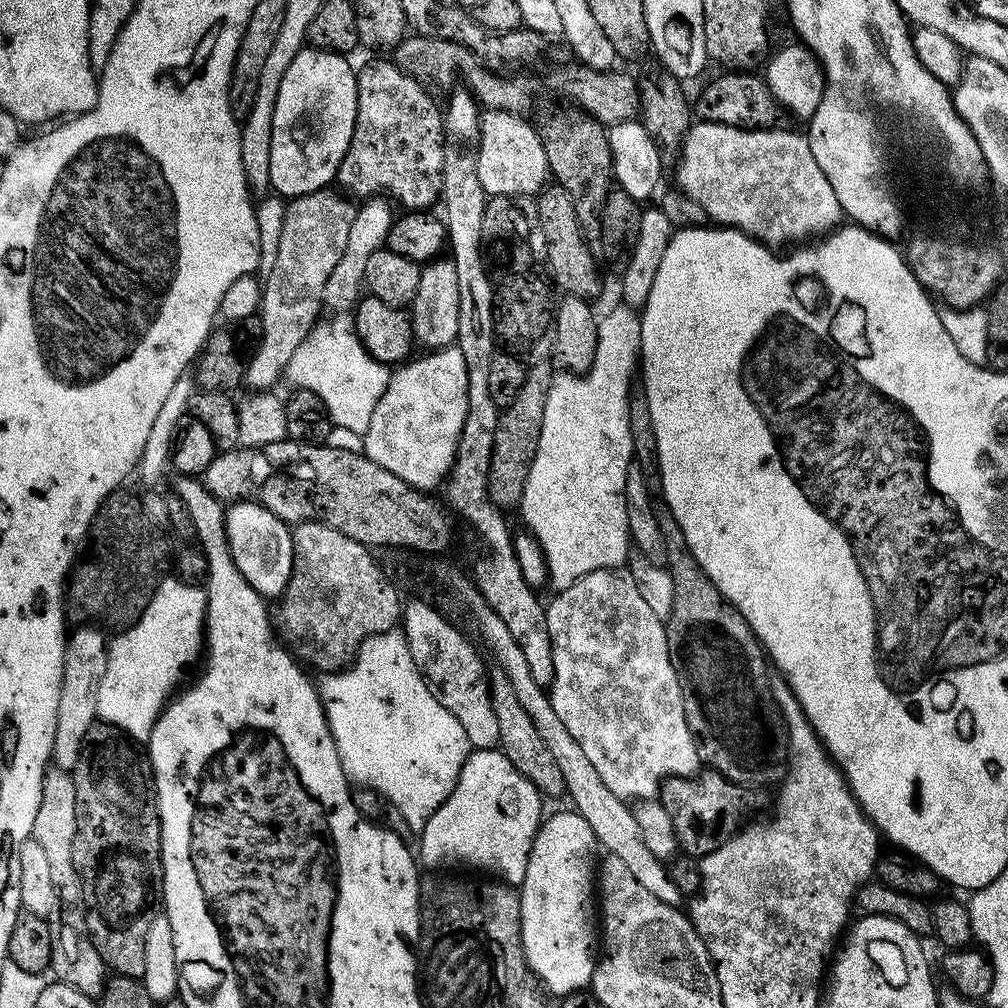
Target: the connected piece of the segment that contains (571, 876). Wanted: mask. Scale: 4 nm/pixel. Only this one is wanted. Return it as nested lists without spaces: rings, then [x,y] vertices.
[[[575,810],[545,815],[536,832],[534,846],[530,850],[530,862],[526,862],[526,878],[518,886],[522,906],[522,946],[530,970],[541,985],[556,998],[587,989],[598,959],[598,845],[590,822]]]

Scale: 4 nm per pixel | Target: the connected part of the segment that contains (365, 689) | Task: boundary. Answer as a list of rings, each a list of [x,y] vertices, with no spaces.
[[[393,630],[367,636],[348,667],[319,678],[320,701],[345,776],[353,785],[373,788],[386,794],[386,798],[390,798],[390,802],[402,810],[402,818],[406,818],[410,827],[414,830],[424,828],[434,810],[438,810],[438,806],[442,806],[442,802],[446,802],[454,790],[470,745],[466,730],[462,730],[462,722],[458,722],[458,718],[454,718],[454,714],[450,714],[450,710],[438,702],[436,693],[429,688],[428,681],[410,654],[403,631]]]

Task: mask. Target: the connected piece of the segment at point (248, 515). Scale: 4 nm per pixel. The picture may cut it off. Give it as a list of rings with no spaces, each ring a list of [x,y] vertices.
[[[236,502],[227,509],[224,525],[238,570],[256,593],[265,598],[283,596],[292,577],[292,533],[289,525],[255,502]]]

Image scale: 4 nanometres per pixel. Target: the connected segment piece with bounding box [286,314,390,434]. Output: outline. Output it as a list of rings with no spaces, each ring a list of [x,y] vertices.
[[[336,314],[331,318],[333,320],[325,324],[319,323],[295,350],[287,367],[286,380],[296,388],[318,394],[318,398],[326,402],[333,425],[362,434],[370,426],[374,406],[378,406],[378,398],[382,398],[386,390],[390,368],[372,359],[364,349],[351,315]]]

